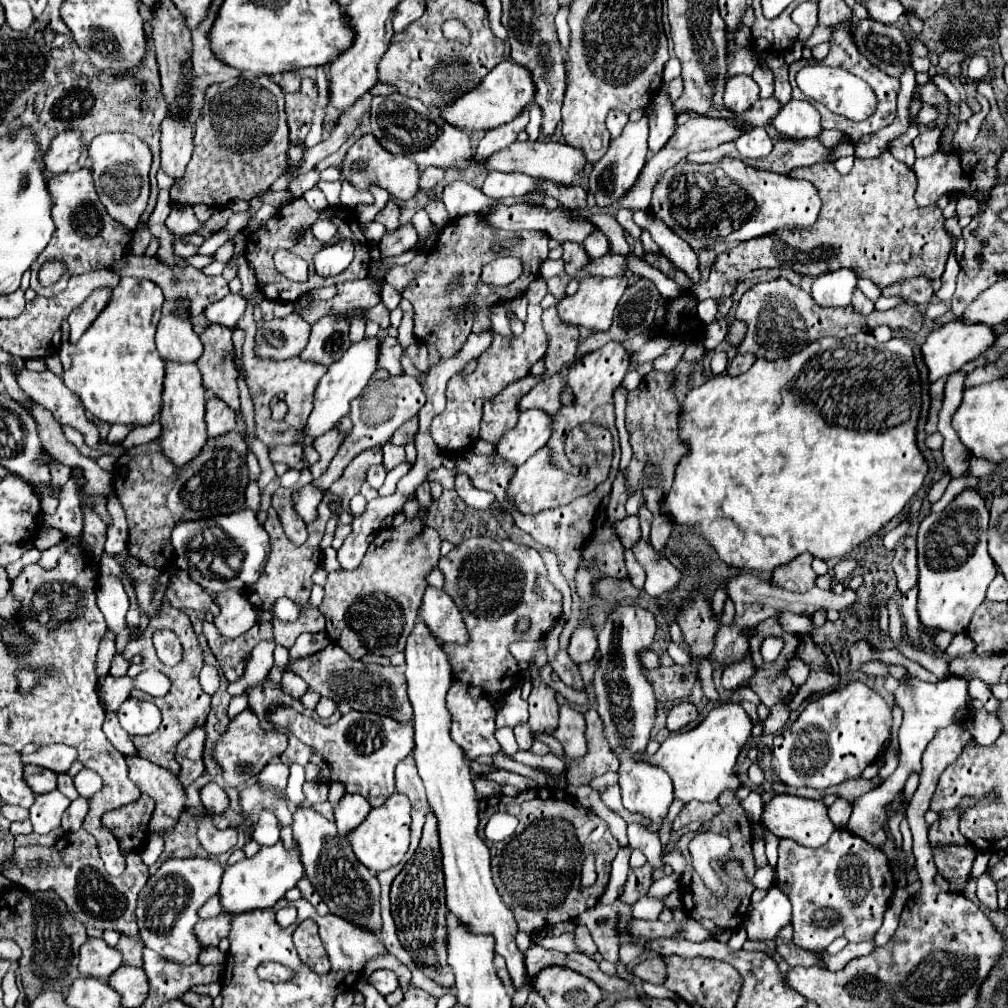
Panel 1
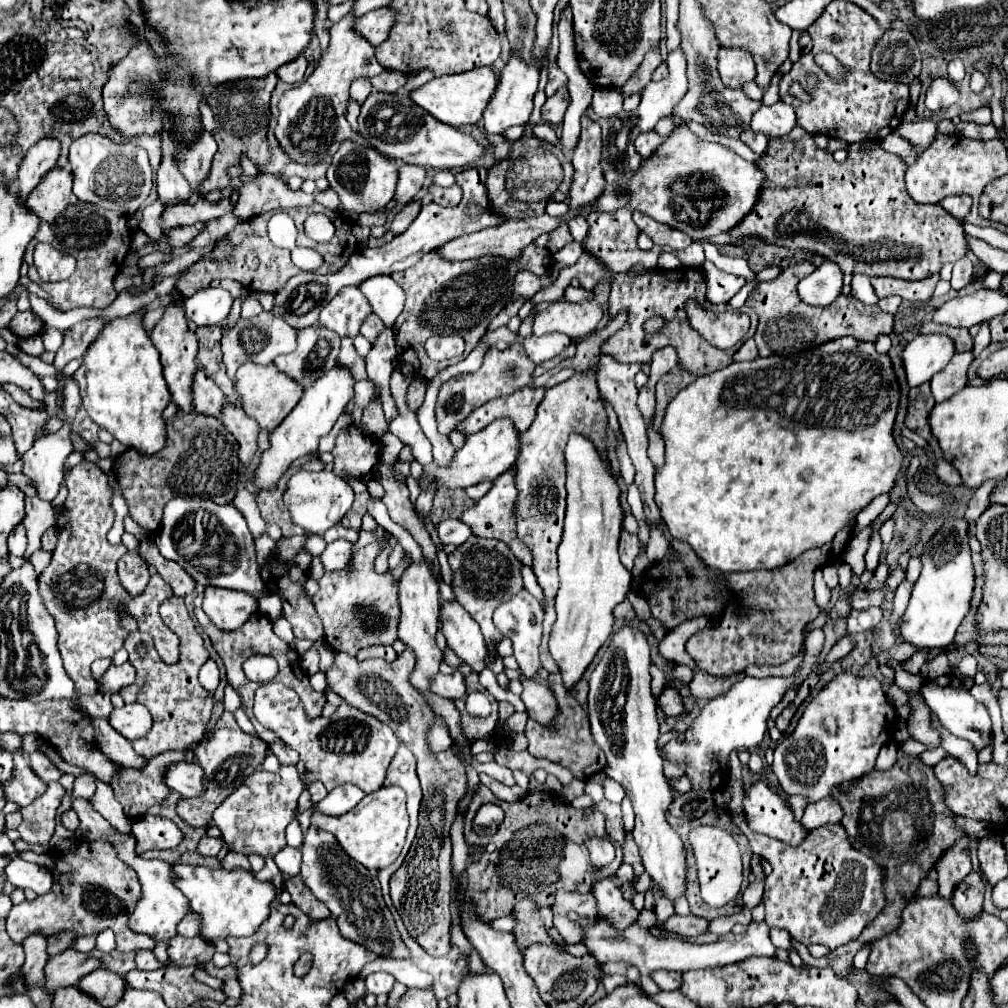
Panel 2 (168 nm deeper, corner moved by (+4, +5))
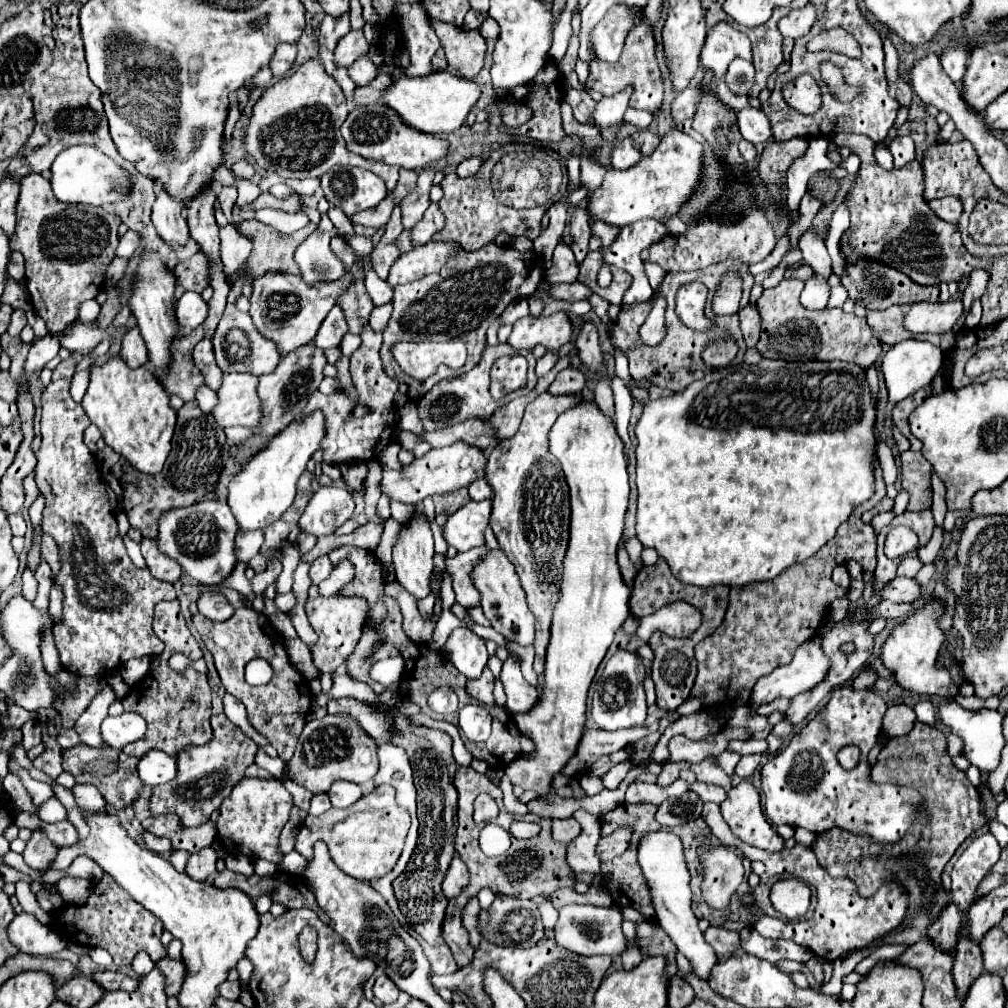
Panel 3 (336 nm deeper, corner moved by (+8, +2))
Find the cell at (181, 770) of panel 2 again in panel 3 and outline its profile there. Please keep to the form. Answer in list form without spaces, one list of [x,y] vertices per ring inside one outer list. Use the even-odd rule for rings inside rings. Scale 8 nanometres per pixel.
[[[153,749],[139,761],[137,771],[145,785],[163,785],[175,779],[177,763],[175,763],[175,757],[169,757],[163,751]]]

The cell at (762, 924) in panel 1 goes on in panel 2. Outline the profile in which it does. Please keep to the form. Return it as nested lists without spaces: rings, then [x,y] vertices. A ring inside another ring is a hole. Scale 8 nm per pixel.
[[[643,909],[643,912],[639,913],[639,918],[629,928],[623,928],[623,930],[613,928],[613,924],[601,916],[589,918],[589,916],[571,914],[569,918],[581,926],[581,930],[583,930],[581,944],[585,944],[589,954],[593,958],[597,958],[601,964],[605,964],[609,960],[623,960],[627,964],[637,966],[641,972],[641,988],[649,996],[661,991],[651,979],[651,974],[655,970],[665,969],[683,973],[701,968],[727,966],[727,964],[735,964],[735,962],[751,958],[751,956],[769,956],[769,958],[775,956],[777,958],[777,948],[769,940],[769,928],[765,922],[761,922],[761,924],[751,922],[747,934],[743,934],[743,936],[723,934],[713,944],[683,944],[681,940],[657,940],[651,934],[651,928],[656,922],[656,914],[653,910]]]

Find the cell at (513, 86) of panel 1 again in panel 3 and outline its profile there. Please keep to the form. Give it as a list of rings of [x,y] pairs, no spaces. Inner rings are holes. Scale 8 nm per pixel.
[[[445,71],[423,77],[399,77],[385,91],[385,103],[393,111],[397,111],[405,123],[431,135],[447,135],[451,131],[457,131],[479,101],[479,97],[481,89],[475,81]]]

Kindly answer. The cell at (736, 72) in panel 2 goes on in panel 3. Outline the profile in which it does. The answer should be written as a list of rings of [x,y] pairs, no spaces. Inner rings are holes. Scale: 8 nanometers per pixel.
[[[717,23],[707,33],[707,41],[701,51],[701,65],[713,69],[717,79],[723,79],[731,59],[737,57],[751,61],[751,45],[747,35],[735,31],[727,23]]]

